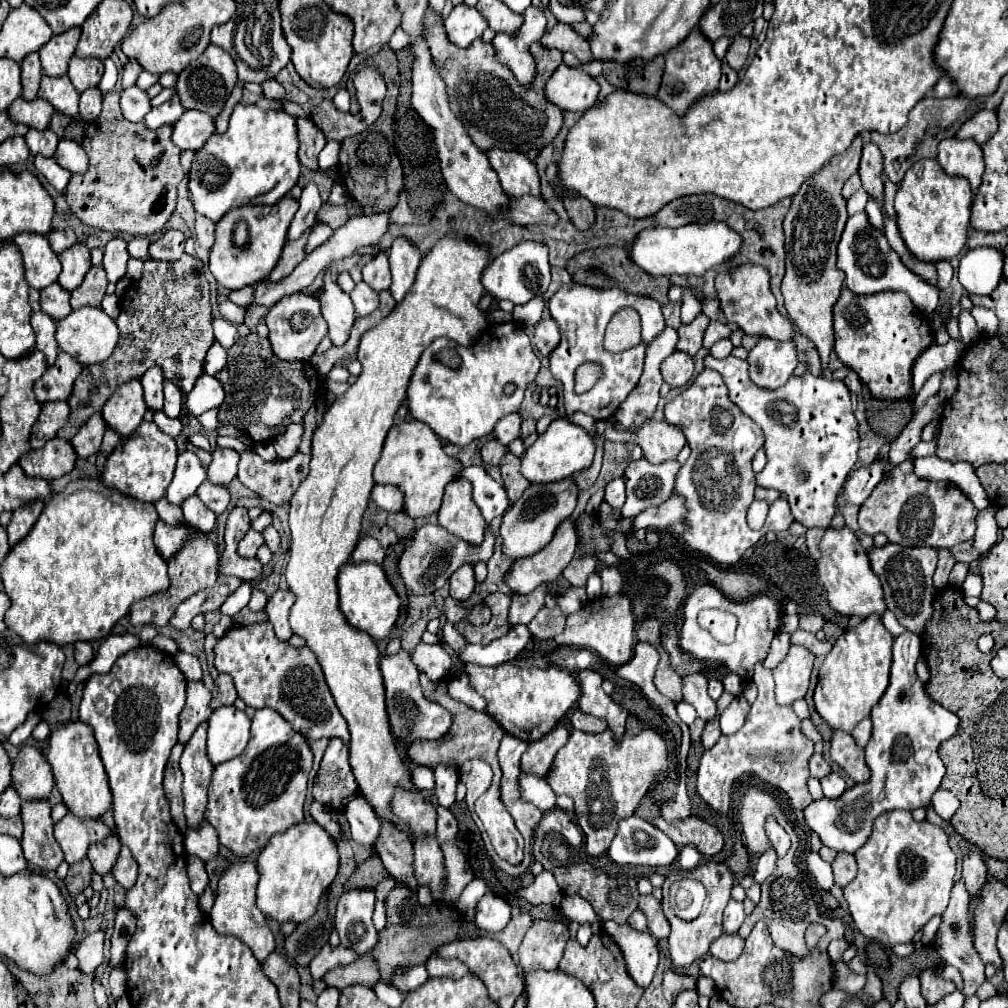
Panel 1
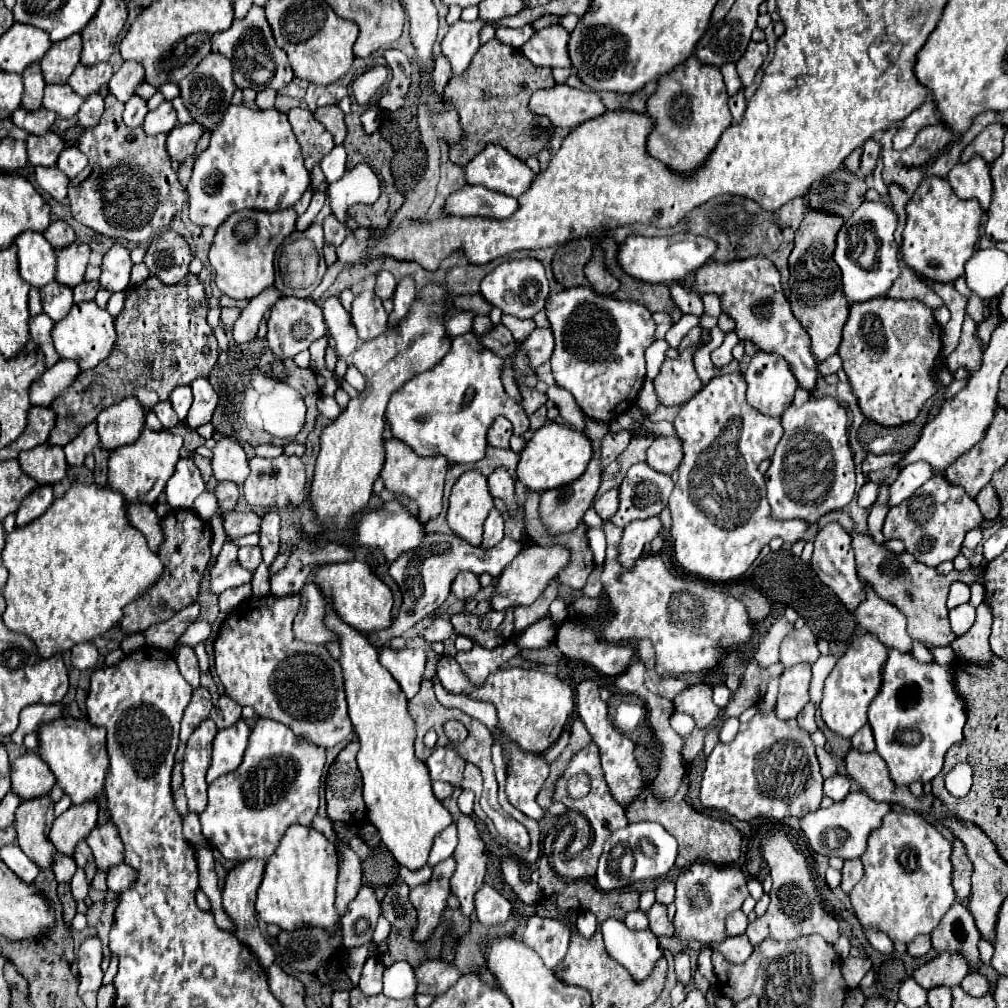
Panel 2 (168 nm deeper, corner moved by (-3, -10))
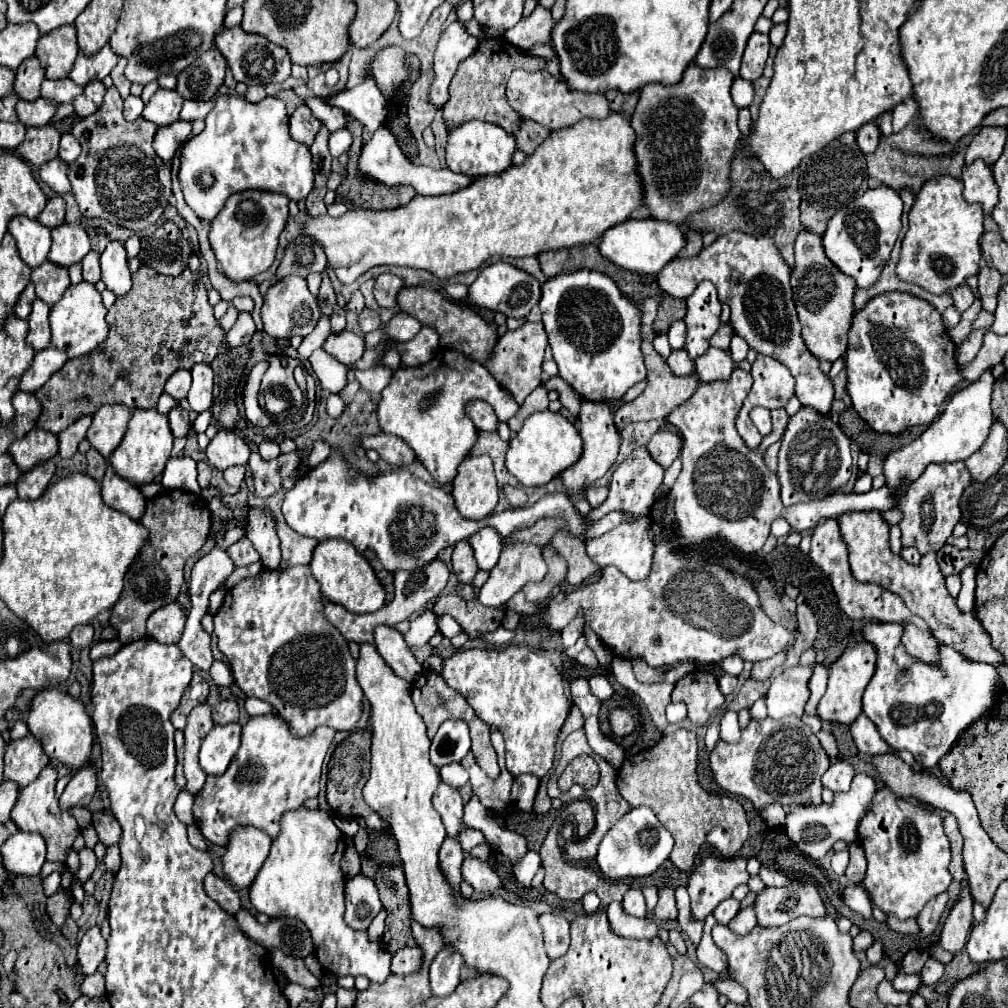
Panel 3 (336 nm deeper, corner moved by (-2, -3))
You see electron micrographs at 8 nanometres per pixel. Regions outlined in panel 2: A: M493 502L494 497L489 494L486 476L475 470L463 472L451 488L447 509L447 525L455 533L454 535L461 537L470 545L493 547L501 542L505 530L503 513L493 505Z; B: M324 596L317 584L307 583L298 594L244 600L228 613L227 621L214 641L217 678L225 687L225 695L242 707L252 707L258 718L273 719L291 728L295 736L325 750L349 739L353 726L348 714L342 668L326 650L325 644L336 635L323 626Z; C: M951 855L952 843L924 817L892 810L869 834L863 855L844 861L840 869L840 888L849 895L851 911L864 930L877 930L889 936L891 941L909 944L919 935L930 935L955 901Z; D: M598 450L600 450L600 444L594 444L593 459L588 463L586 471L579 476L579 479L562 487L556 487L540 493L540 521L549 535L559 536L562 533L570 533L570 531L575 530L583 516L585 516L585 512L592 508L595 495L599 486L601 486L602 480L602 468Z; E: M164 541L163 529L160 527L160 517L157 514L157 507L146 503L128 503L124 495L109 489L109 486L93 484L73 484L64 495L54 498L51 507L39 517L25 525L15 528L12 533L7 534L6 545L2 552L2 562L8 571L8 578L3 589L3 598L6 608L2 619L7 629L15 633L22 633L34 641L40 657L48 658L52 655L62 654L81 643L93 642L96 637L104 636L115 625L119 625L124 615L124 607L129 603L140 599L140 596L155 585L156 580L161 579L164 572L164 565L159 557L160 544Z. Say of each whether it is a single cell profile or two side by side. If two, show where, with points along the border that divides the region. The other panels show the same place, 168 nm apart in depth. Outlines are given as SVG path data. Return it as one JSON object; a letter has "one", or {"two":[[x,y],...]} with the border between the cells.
{"A":{"two":[[494,506],[484,519],[480,545]]},"B":{"two":[[298,594],[299,606],[291,624],[292,634],[299,640],[324,645]]},"C":{"two":[[860,858],[863,873],[847,893]]},"D":"one","E":{"two":[[128,503],[126,509],[127,520],[143,535],[149,548],[157,554]]}}

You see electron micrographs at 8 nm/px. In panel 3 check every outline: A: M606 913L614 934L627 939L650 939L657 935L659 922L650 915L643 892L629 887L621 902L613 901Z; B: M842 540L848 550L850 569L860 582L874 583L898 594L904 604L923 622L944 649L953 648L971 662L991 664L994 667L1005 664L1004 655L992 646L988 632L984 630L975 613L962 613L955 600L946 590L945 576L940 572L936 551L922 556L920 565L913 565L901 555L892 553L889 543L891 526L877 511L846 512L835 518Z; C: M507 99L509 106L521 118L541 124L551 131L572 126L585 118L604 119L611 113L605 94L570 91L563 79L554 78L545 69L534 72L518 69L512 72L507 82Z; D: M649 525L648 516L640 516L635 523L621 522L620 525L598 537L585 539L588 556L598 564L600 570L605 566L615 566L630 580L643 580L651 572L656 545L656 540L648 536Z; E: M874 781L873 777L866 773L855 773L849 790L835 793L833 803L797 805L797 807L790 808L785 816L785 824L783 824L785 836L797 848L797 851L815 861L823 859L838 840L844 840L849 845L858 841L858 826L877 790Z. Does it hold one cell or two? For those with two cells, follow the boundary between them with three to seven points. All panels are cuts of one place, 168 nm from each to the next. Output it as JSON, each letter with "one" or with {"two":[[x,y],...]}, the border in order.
{"A":{"two":[[621,902],[623,909],[631,915],[636,917],[650,915]]},"B":"one","C":"one","D":"one","E":"one"}

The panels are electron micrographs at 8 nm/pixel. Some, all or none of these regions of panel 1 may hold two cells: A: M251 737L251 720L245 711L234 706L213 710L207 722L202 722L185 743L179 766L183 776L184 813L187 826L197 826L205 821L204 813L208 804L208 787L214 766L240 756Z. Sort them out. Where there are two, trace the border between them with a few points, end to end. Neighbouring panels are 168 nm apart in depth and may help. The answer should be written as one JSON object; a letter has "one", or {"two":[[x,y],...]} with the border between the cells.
{"A":{"two":[[207,722],[207,758],[215,765]]}}

